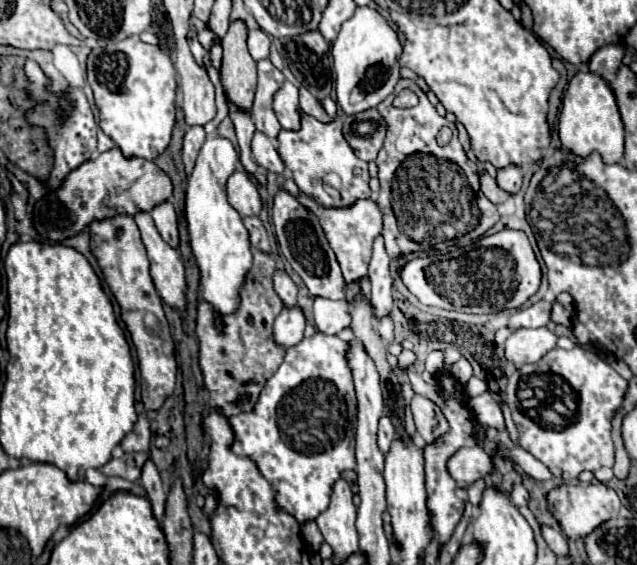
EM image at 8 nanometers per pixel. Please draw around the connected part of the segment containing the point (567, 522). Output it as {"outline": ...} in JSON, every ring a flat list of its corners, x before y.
{"outline":[[599,481,579,483,579,485,561,485,555,491,551,491,547,499,549,499,551,515,559,521,559,525,563,527,563,531,567,533,569,539,585,537,585,533,591,533,603,521,607,521,611,517,617,517,619,507,621,507,621,501,619,501,617,493,611,487,607,487]]}

